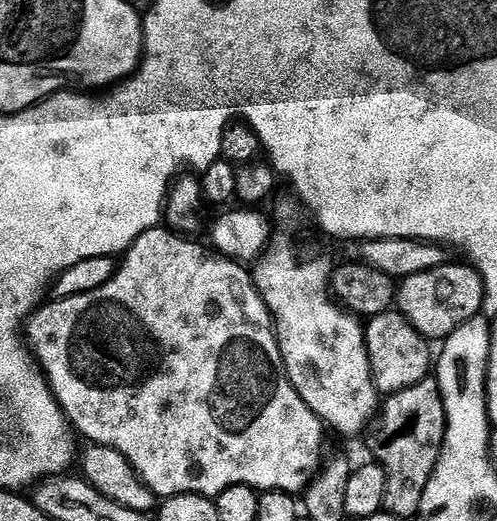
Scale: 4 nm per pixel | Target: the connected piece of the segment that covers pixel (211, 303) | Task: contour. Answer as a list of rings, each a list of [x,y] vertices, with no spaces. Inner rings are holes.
[[[161,226],[153,227],[152,230],[144,232],[144,234],[130,246],[129,251],[125,252],[124,258],[121,260],[123,263],[120,263],[120,266],[115,270],[114,275],[103,287],[96,289],[93,293],[80,293],[76,297],[68,297],[67,299],[54,299],[53,301],[47,302],[45,305],[39,306],[38,310],[35,311],[28,320],[28,331],[30,327],[30,339],[28,335],[29,346],[32,348],[33,354],[36,356],[37,362],[40,364],[46,376],[46,381],[49,383],[51,391],[53,391],[54,396],[58,398],[58,404],[62,406],[63,413],[66,414],[67,420],[72,424],[73,430],[77,432],[81,438],[83,435],[84,438],[90,439],[86,441],[89,441],[91,444],[99,447],[111,447],[112,449],[116,449],[132,466],[134,466],[134,472],[137,473],[152,490],[154,490],[155,496],[173,497],[176,495],[205,495],[207,497],[217,497],[220,493],[224,493],[224,489],[235,487],[241,483],[246,487],[255,488],[259,492],[305,492],[308,484],[311,482],[312,476],[320,467],[318,458],[322,455],[322,431],[324,432],[324,424],[322,420],[315,417],[312,413],[312,409],[308,409],[308,405],[304,405],[304,401],[298,396],[294,386],[280,374],[275,360],[273,358],[270,360],[269,357],[266,356],[266,351],[262,348],[261,341],[258,340],[258,335],[269,336],[271,334],[272,320],[270,311],[267,310],[261,297],[258,296],[257,291],[255,291],[252,286],[252,277],[247,271],[247,268],[235,260],[225,258],[217,253],[211,253],[209,250],[206,252],[200,244],[193,243],[190,239],[193,238],[183,237],[181,234],[175,233],[170,229],[163,229]]]

